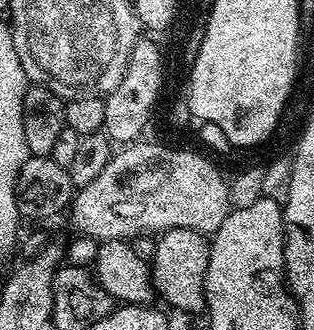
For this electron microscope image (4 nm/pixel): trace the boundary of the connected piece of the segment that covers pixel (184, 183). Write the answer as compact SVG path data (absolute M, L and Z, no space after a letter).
M136 140L112 153L101 174L87 187L72 197L69 207L71 226L76 235L84 234L100 242L109 240L138 240L144 236L158 236L173 228L189 228L204 236L214 235L221 224L225 224L231 205L228 179L203 154L191 150L174 150L159 142Z

